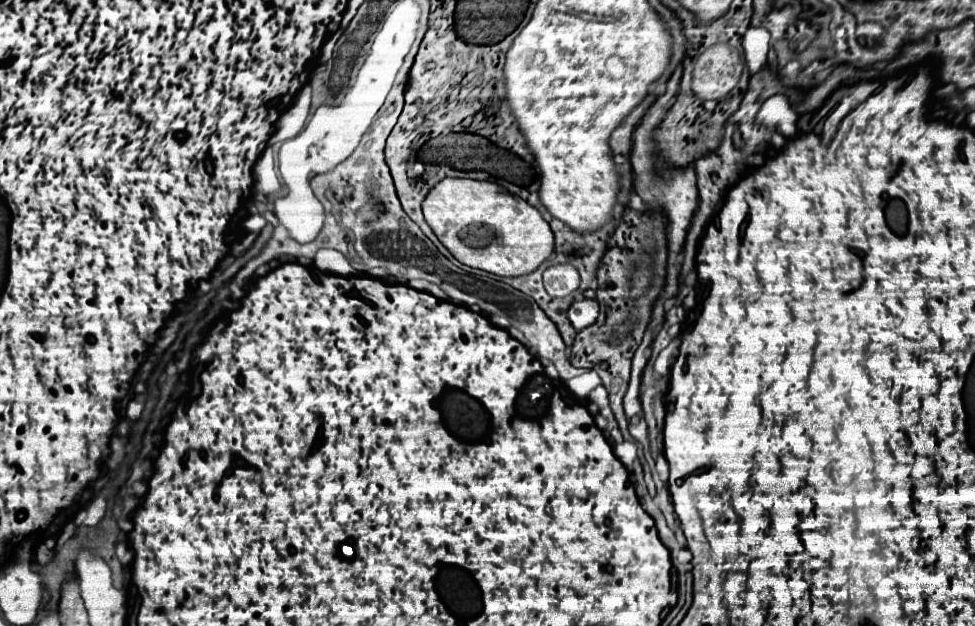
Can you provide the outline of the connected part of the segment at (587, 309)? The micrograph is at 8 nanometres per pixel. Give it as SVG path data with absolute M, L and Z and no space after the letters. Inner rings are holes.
M589 297L575 299L567 311L567 317L569 317L571 325L575 327L575 331L581 331L581 329L589 327L591 323L595 323L597 315L599 315L599 303Z

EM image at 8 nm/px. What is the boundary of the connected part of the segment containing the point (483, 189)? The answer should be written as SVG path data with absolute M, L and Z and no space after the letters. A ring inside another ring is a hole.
M447 177L425 197L423 215L459 263L487 273L501 277L527 275L553 253L553 231L541 213L493 181Z

